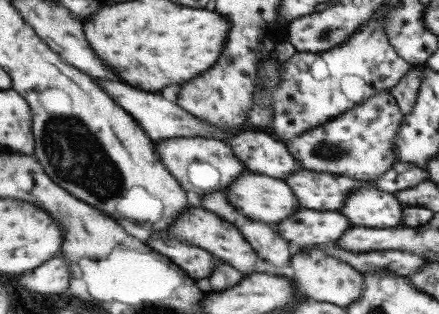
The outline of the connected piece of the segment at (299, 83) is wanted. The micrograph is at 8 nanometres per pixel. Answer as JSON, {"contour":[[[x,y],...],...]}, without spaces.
{"contour":[[[375,17],[370,23],[354,32],[347,42],[337,45],[330,51],[322,53],[296,51],[290,59],[280,64],[282,83],[272,94],[274,110],[272,128],[281,140],[297,139],[301,134],[329,123],[330,120],[357,107],[358,104],[368,102],[376,94],[396,86],[411,65],[394,51],[386,26],[388,22],[385,17]]]}

